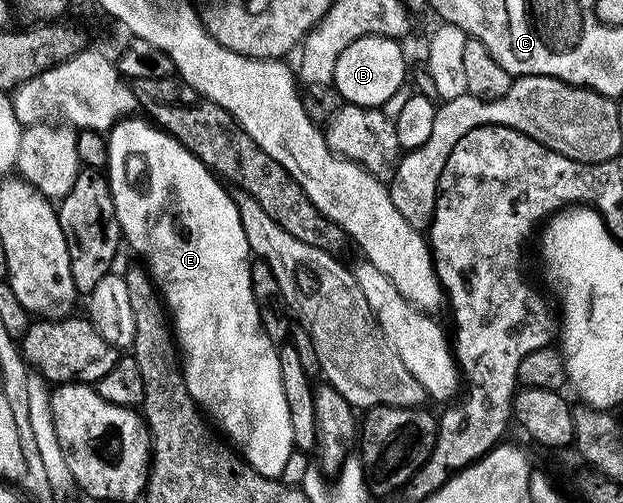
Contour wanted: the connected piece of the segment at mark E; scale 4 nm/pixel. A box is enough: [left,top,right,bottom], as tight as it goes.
[104,117,296,479]

